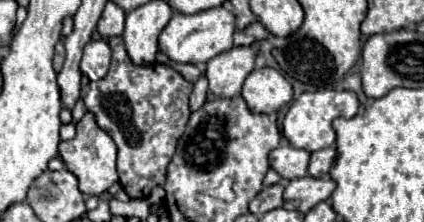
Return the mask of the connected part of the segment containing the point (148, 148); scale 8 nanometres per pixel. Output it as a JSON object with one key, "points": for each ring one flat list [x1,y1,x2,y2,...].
{"points":[[122,37,108,41,112,65,104,79,82,87,82,101,118,147,120,185,132,199,146,199,152,187,166,181,166,167,176,151,176,143,188,123,188,97,192,83,166,65,136,67,130,63]]}

